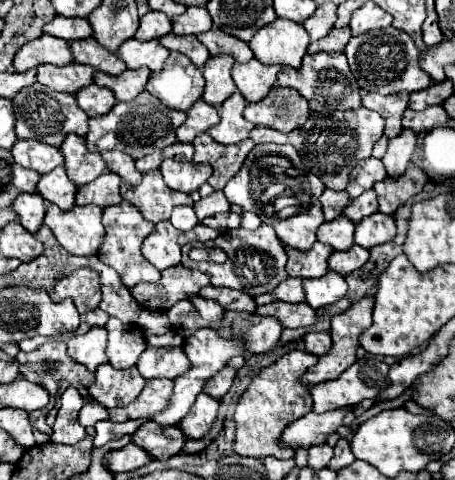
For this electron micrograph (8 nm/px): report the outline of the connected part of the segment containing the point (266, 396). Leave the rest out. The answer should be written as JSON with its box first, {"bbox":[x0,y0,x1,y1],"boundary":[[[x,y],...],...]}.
{"bbox":[235,351,319,459],"boundary":[[[291,351],[277,359],[273,365],[261,369],[259,375],[253,377],[247,391],[241,395],[239,405],[235,409],[235,453],[243,457],[267,457],[275,455],[277,459],[291,459],[295,451],[291,447],[281,445],[281,435],[287,425],[297,421],[299,417],[313,411],[313,401],[309,387],[301,381],[301,375],[307,367],[313,367],[319,357],[307,351]]]}

